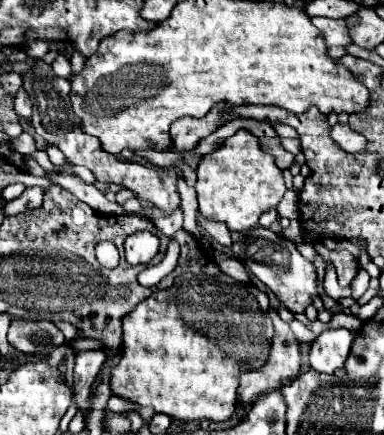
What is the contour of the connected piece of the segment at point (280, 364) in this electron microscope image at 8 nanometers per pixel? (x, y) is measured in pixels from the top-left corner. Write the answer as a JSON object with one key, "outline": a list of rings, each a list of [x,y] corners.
{"outline":[[[276,311],[274,315],[270,315],[270,319],[276,331],[276,335],[272,337],[270,357],[262,369],[244,371],[244,375],[240,375],[238,395],[242,403],[250,403],[264,393],[280,389],[300,373],[300,341]]]}

